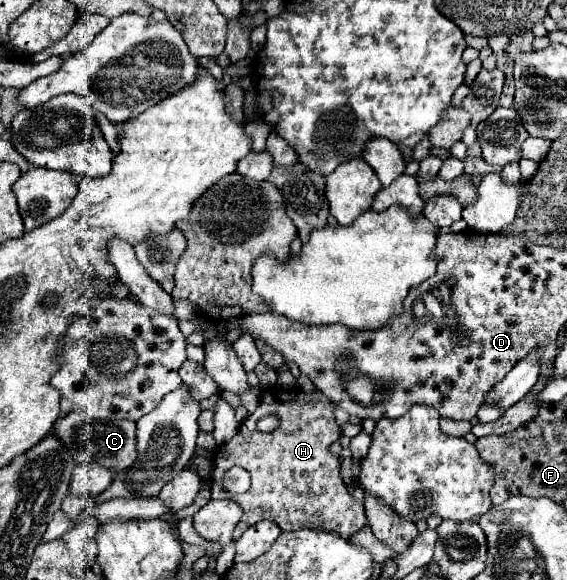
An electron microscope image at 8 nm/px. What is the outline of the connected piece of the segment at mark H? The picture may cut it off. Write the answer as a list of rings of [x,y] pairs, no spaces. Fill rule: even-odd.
[[[279,387],[267,389],[259,407],[241,423],[235,437],[217,447],[213,453],[215,469],[211,475],[211,499],[231,499],[243,507],[243,517],[233,531],[235,539],[239,539],[245,529],[265,519],[277,523],[283,531],[321,529],[343,539],[349,539],[367,525],[363,507],[347,493],[339,475],[339,457],[329,451],[329,445],[341,437],[333,407],[335,403],[321,391],[305,395],[301,391]],[[267,415],[281,419],[281,425],[271,433],[257,429],[257,421]],[[233,465],[247,469],[251,475],[251,487],[241,495],[225,493],[221,487],[225,471]]]

